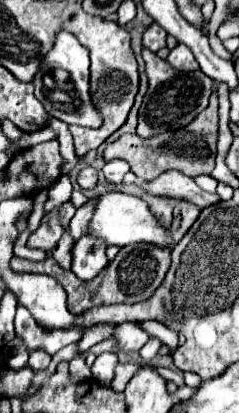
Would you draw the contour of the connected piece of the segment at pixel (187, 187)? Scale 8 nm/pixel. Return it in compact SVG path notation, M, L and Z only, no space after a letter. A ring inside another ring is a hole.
M166 171L158 179L142 183L142 189L150 195L164 195L164 197L172 197L172 199L190 201L200 209L220 201L218 195L198 189L198 185L194 185L192 177L186 177L184 173L178 173L178 171Z

